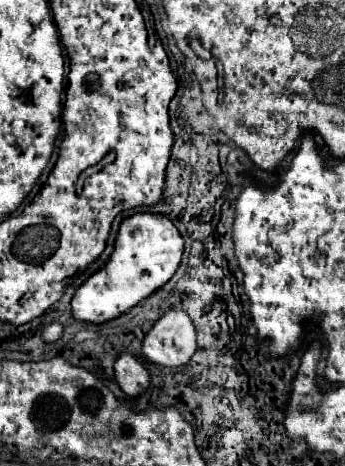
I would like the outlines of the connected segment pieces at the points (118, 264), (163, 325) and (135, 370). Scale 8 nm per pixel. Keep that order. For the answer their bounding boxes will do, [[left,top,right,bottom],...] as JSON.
[[71,213,183,323],[143,309,197,367],[115,353,151,397]]

